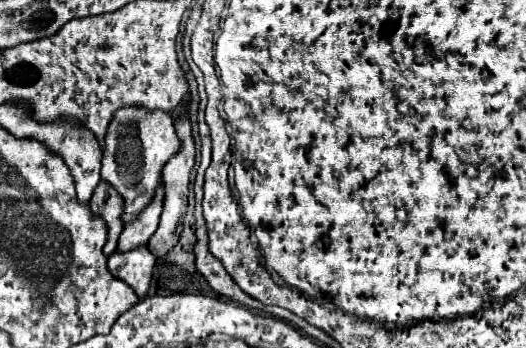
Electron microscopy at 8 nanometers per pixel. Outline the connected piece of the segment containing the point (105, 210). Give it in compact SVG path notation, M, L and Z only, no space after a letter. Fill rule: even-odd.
M101 180L95 188L95 194L89 200L89 204L93 206L91 210L107 222L109 234L107 234L107 244L105 244L103 252L109 256L117 248L117 236L123 232L121 214L123 214L123 208L125 208L125 200L109 182Z

